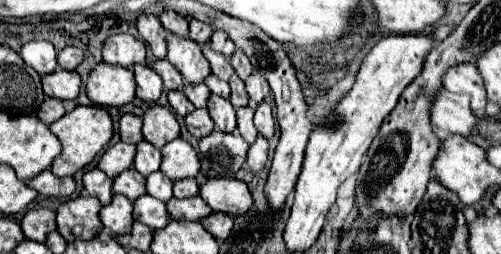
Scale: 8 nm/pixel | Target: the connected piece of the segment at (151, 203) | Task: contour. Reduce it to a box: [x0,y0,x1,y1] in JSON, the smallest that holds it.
[135,195,171,231]

